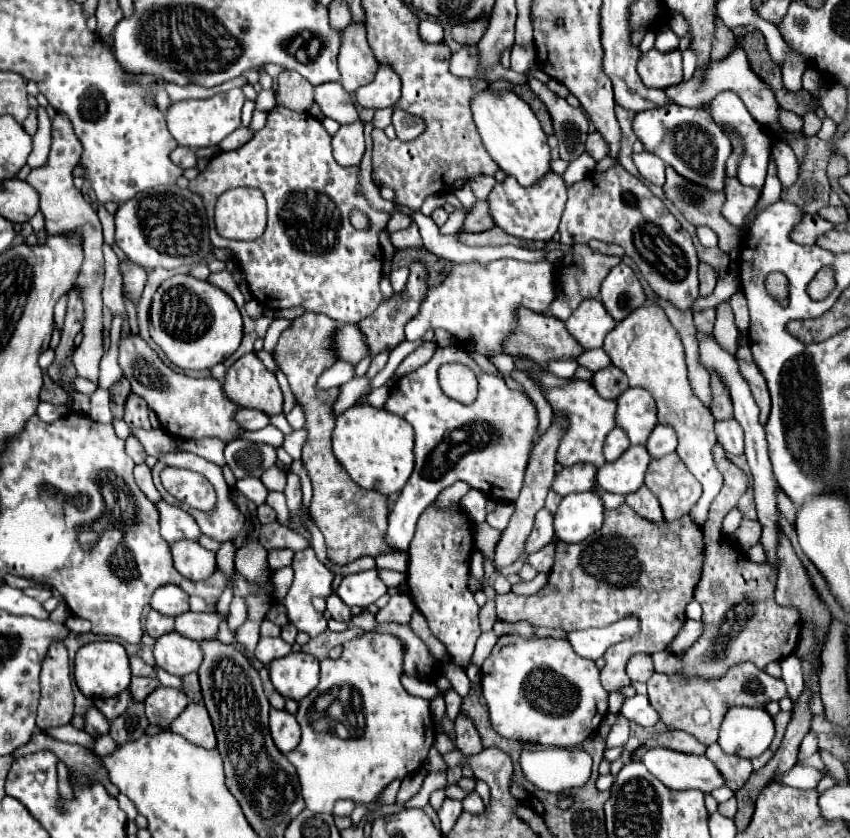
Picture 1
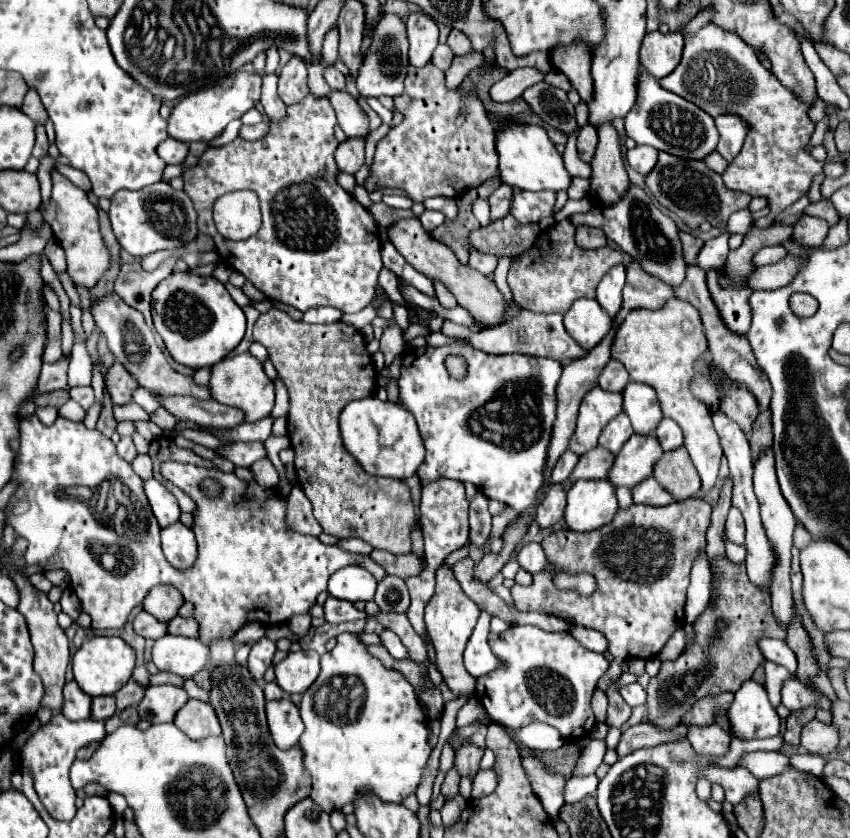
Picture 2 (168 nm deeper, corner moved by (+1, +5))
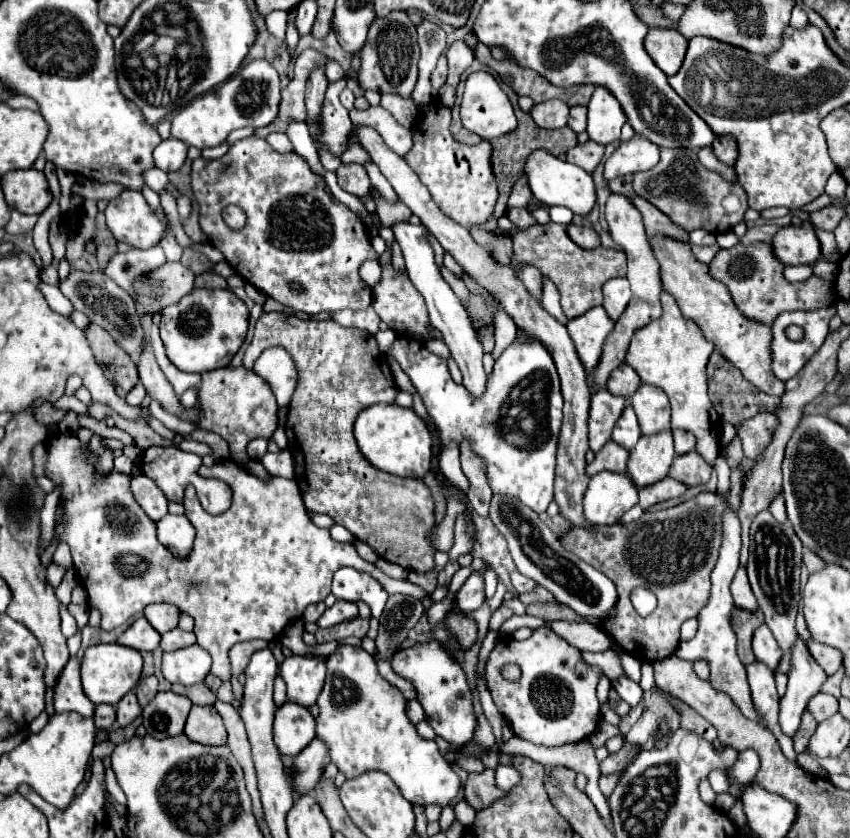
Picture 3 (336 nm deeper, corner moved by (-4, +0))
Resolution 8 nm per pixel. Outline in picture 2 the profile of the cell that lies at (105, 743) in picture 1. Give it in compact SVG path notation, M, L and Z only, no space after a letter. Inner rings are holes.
M54 714L46 726L40 726L28 742L20 750L22 764L30 768L34 776L34 788L48 810L48 814L56 820L72 820L76 814L76 790L68 780L68 770L76 758L76 752L92 742L104 740L106 730L102 720L80 720L70 722L62 714Z

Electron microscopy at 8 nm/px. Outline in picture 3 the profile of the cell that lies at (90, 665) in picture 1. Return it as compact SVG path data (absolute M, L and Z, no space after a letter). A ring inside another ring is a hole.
M117 643L93 645L85 651L83 661L81 661L83 691L95 705L99 705L99 703L117 705L121 701L121 697L137 685L137 681L141 677L141 669L143 669L143 657L139 655L139 651L117 645Z

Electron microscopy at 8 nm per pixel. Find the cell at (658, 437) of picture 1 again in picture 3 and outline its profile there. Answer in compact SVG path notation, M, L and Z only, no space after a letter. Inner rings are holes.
M673 431L673 437L675 437L675 451L677 455L683 455L683 453L689 453L695 449L695 435L689 433L689 431Z

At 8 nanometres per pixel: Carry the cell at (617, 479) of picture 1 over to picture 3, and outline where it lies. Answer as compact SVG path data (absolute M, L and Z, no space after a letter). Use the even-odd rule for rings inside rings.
M671 431L643 435L635 449L631 449L627 473L637 487L647 487L669 475L673 459L675 449Z

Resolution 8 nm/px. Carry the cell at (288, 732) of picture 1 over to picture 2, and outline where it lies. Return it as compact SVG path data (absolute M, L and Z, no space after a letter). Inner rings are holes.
M290 698L266 702L266 716L268 716L272 738L280 750L288 750L298 744L304 732L304 724L296 704L292 704Z

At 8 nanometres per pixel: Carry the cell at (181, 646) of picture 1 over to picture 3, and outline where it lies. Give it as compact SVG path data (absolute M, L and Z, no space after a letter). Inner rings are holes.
M199 645L179 649L175 653L163 653L163 677L169 683L195 685L205 679L211 667L211 657Z

